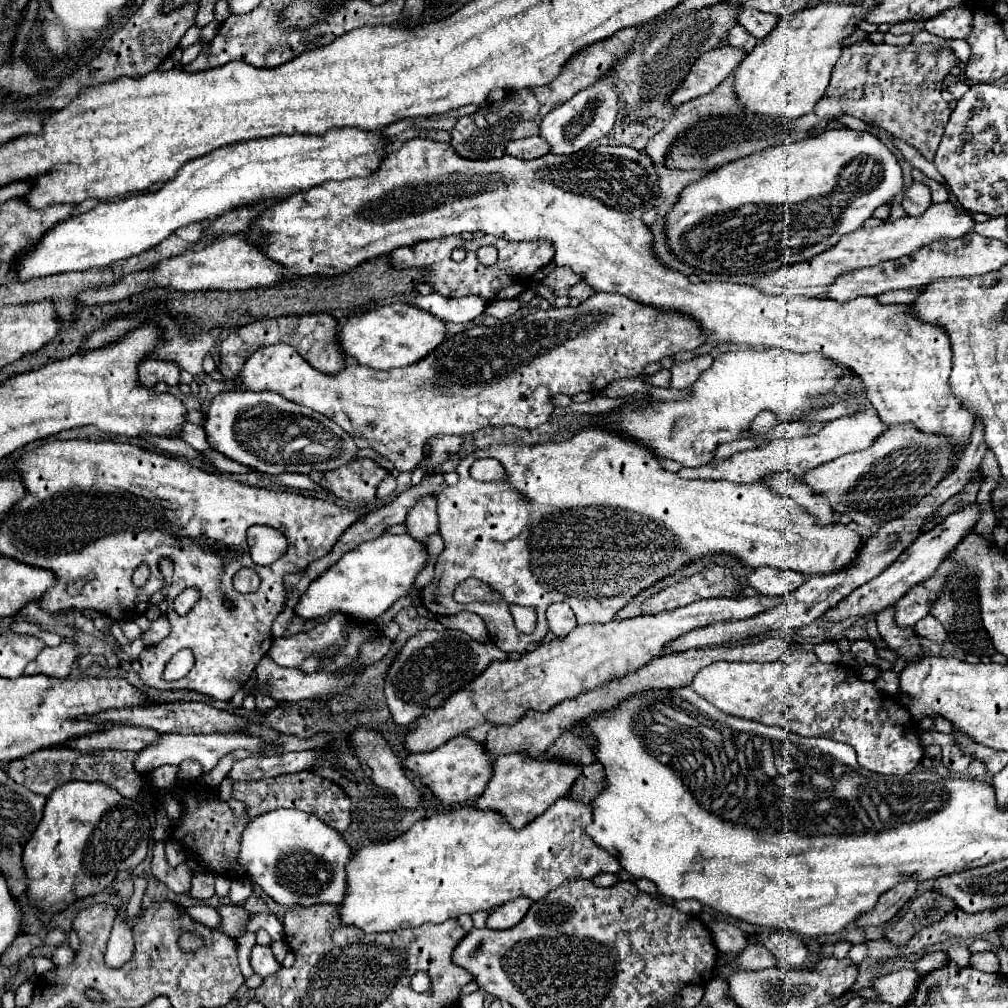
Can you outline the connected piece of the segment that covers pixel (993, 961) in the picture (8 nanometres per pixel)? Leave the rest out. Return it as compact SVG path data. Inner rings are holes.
M983 951L977 955L971 955L971 967L983 973L999 973L999 959L993 951Z

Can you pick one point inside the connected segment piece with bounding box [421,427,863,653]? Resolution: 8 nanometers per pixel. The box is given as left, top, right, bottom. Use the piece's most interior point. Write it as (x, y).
(596, 559)

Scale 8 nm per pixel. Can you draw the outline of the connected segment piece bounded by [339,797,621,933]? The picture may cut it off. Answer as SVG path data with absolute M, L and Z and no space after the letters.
M561 797L545 813L541 813L541 817L519 831L507 827L499 813L479 811L473 807L421 819L393 841L369 843L353 849L351 859L345 865L347 889L339 907L339 919L343 925L359 927L365 933L395 931L399 927L443 923L445 919L459 917L463 913L491 911L517 897L537 901L565 881L593 879L603 871L619 873L621 865L617 859L613 859L607 851L601 851L601 847L585 835L591 815L591 805L581 807L581 803L569 803L569 799Z

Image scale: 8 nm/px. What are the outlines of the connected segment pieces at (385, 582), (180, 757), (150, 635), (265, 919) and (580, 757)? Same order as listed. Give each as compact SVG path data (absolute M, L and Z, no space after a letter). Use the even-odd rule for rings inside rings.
M383 535L357 545L319 575L295 605L295 615L317 619L329 613L345 613L359 621L373 621L399 597L413 591L413 579L427 563L427 551L409 535Z
M169 733L169 735L159 735L153 743L149 743L145 749L141 749L137 753L137 757L133 759L133 769L147 773L147 771L151 771L159 765L165 765L165 763L179 765L185 759L197 759L205 767L205 773L209 773L223 755L227 755L229 751L235 751L235 749L243 749L247 753L261 755L263 743L259 739L251 739L251 737L235 735L235 733L207 733L207 735L179 735L179 733L171 735Z
M159 617L157 621L151 623L149 631L145 631L145 633L141 635L141 639L143 639L145 645L155 645L155 643L159 643L161 639L165 639L165 637L169 635L169 631L171 631L169 621L167 621L165 617Z
M255 913L247 921L247 931L257 931L257 929L265 929L273 941L283 940L283 925L271 913L269 915L267 913Z
M563 733L551 747L549 751L545 751L541 755L541 759L555 759L555 761L569 761L569 763L575 763L579 767L583 765L591 765L595 761L595 751L593 747L587 747L587 745L593 745L591 739L585 739L583 737L571 737L569 733Z

